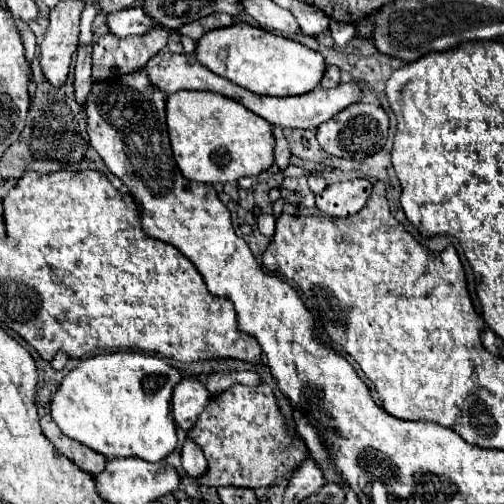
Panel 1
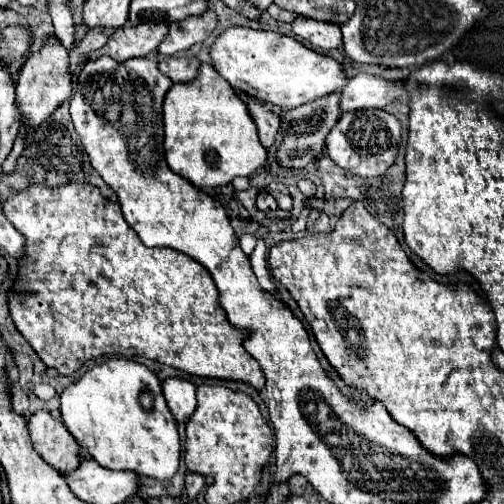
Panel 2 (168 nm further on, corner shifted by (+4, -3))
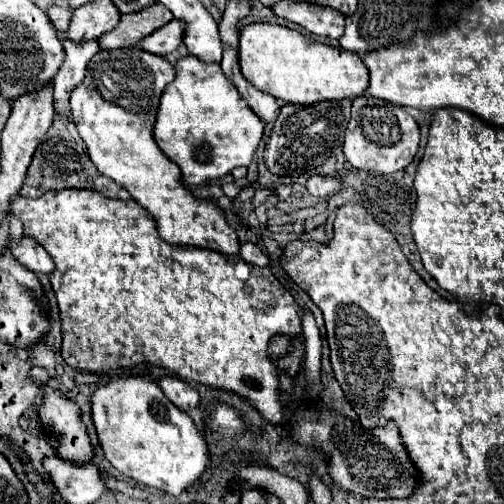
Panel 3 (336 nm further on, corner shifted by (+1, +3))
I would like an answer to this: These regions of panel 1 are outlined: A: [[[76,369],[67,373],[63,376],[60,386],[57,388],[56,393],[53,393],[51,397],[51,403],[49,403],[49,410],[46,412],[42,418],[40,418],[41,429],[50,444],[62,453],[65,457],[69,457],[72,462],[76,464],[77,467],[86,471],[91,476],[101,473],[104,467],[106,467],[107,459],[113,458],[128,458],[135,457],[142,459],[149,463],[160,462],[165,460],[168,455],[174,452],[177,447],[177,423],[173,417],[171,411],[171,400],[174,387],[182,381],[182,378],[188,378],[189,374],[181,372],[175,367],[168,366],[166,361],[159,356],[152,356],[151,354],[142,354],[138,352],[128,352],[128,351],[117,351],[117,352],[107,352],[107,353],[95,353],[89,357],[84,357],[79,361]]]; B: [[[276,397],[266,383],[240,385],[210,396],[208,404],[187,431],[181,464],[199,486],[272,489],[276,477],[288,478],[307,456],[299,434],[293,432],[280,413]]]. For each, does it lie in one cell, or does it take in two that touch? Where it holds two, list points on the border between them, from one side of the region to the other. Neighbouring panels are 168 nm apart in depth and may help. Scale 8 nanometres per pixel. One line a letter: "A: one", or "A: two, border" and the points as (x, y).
A: two, border (48, 410), (51, 419), (64, 434), (107, 458)
B: two, border (187, 440), (189, 439), (199, 448), (207, 462), (207, 468), (204, 473), (196, 480)

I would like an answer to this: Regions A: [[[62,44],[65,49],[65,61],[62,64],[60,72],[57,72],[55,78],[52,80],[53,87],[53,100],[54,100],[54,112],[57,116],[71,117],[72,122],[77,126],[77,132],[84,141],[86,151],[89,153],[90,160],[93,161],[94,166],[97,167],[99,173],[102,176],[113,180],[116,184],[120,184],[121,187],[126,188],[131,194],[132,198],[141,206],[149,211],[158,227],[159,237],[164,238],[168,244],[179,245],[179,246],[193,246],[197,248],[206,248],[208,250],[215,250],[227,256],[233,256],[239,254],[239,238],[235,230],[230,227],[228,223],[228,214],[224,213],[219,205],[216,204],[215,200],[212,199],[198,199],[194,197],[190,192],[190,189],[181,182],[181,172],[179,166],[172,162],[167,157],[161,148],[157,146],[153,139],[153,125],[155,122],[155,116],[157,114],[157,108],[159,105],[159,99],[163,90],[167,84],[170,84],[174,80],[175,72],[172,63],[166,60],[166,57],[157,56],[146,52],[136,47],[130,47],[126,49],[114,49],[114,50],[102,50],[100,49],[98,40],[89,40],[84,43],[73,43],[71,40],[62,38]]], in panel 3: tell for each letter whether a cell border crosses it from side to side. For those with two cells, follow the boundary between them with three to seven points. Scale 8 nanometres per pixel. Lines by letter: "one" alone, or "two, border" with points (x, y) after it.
A: two, border (99, 48), (88, 60), (84, 77), (69, 96), (71, 116)

